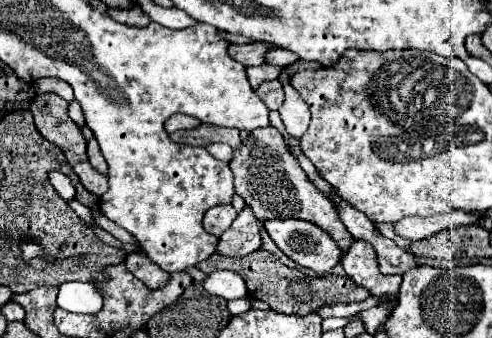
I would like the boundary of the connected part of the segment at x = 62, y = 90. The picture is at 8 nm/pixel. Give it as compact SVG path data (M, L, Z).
M49 77L49 79L39 79L39 81L33 83L33 87L35 87L35 93L37 93L37 95L39 95L39 93L55 93L55 95L63 97L65 101L71 101L71 99L73 99L71 87L69 87L67 83L63 83L61 79L53 79L53 77Z

